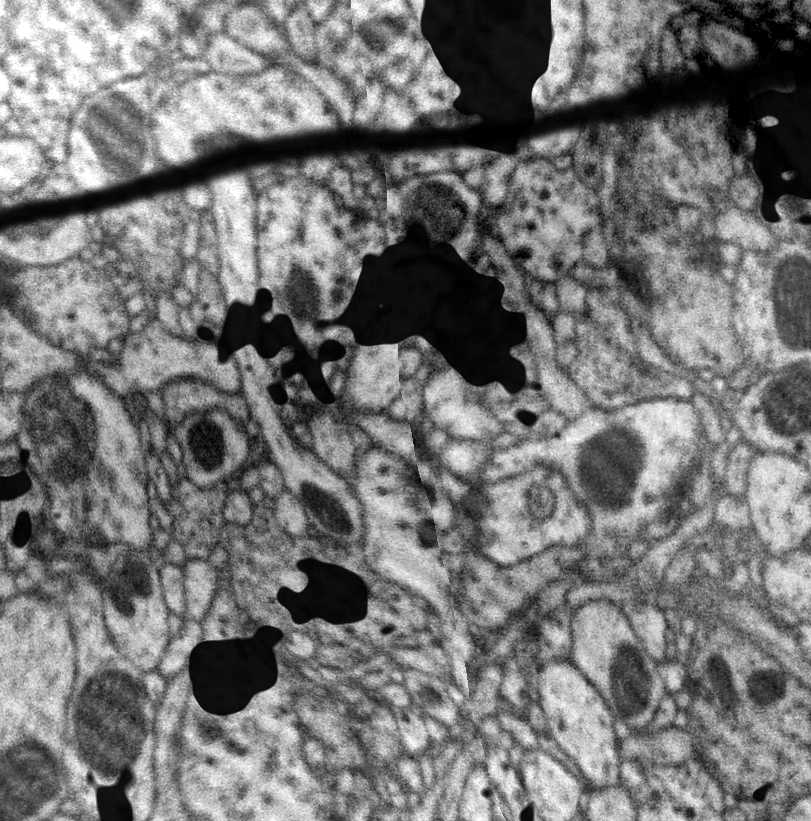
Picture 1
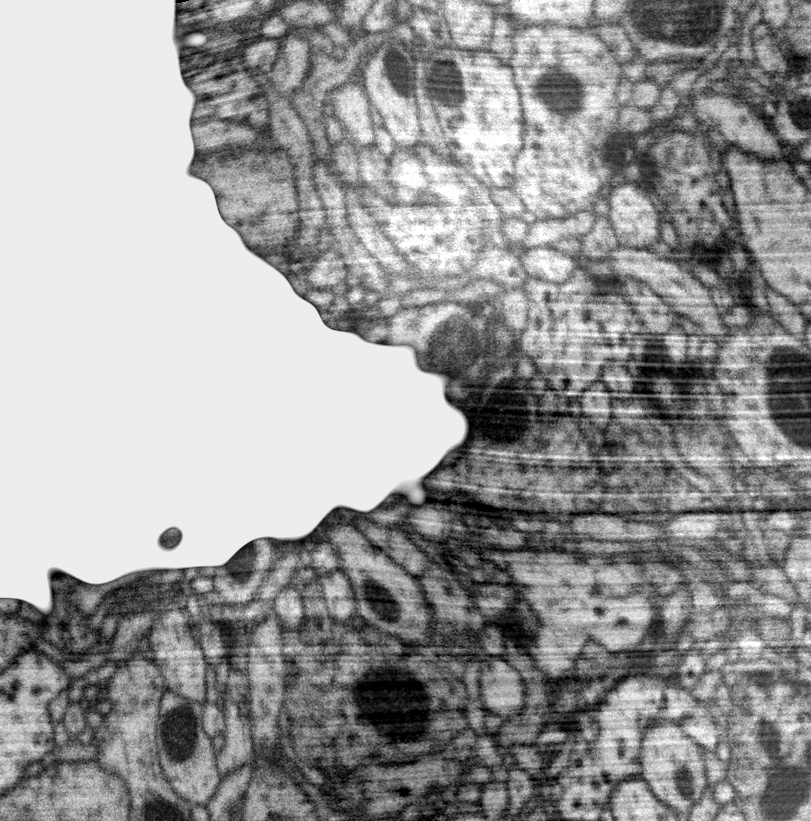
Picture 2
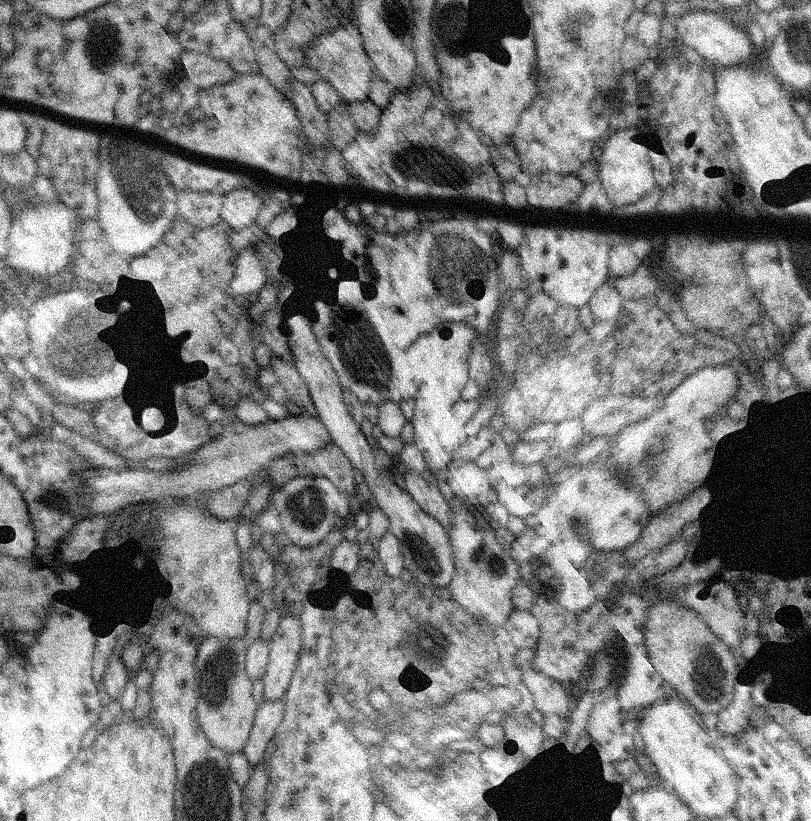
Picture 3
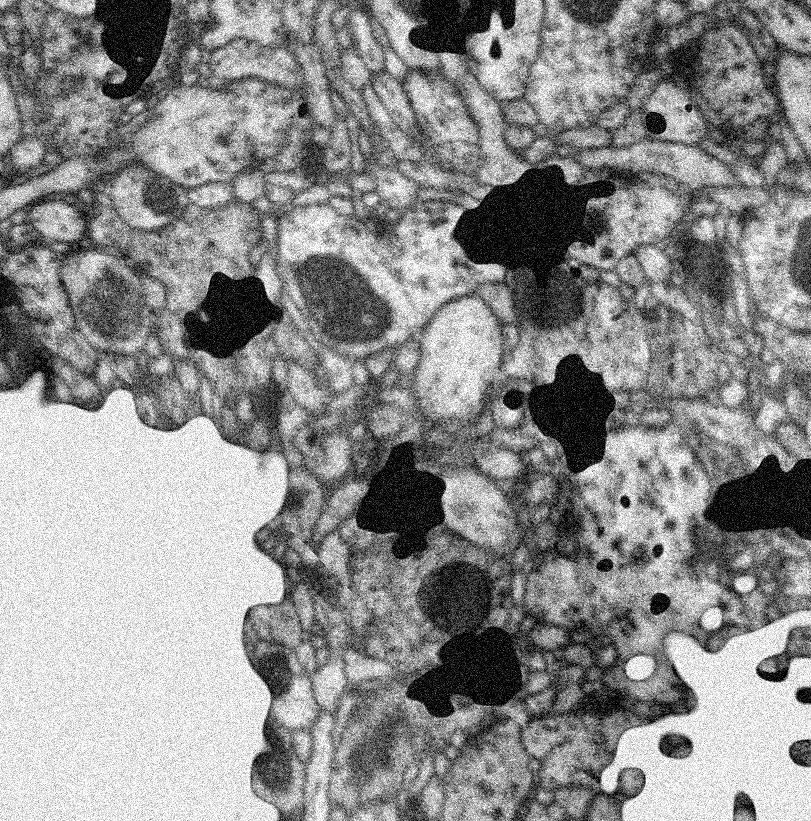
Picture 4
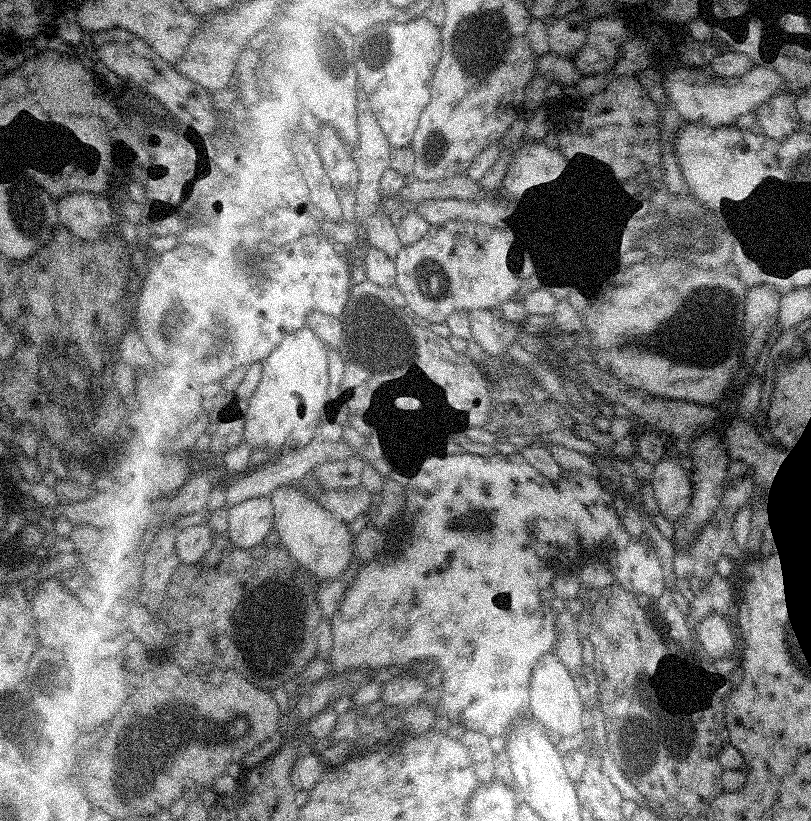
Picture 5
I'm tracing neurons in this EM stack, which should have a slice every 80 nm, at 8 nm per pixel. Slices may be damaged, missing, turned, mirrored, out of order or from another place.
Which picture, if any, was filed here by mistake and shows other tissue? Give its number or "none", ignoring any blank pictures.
none

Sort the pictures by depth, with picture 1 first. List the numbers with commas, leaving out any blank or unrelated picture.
1, 3, 2, 4, 5

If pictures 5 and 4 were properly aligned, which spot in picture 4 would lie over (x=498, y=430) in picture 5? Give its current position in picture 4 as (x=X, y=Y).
(x=660, y=391)

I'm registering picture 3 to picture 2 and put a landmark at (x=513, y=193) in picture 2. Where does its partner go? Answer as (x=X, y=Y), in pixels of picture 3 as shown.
(x=512, y=155)

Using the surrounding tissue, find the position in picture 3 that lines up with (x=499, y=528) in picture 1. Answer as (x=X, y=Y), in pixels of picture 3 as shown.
(x=565, y=579)

